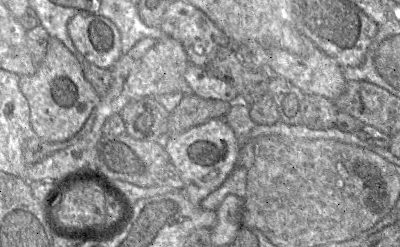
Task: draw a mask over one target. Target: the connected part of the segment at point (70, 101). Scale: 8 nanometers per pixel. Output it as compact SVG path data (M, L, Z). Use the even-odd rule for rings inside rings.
M52 37L36 72L30 76L20 76L19 88L29 104L30 124L35 135L41 140L57 143L70 139L81 130L92 110L99 104L100 96L83 75L83 61L85 60L79 60L73 55L61 41Z

